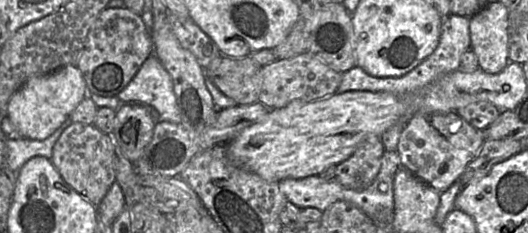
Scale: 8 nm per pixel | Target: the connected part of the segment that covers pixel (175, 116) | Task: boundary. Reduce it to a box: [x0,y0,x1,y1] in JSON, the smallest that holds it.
[116,54,181,123]

